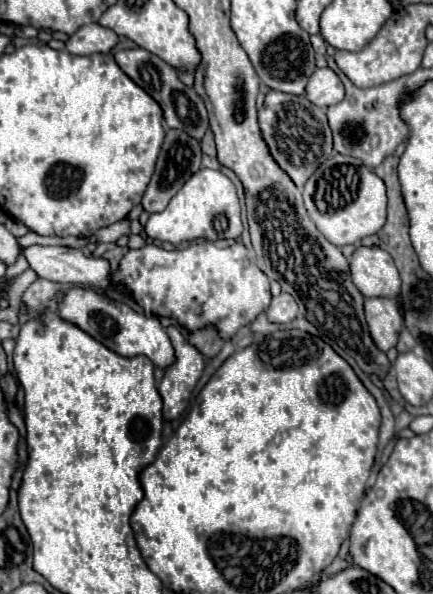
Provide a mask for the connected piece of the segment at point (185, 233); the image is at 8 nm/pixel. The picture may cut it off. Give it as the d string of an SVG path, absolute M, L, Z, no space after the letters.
M209 168L193 174L187 184L171 198L169 206L161 214L151 214L149 222L145 224L147 236L171 244L181 244L195 238L205 238L211 242L219 238L239 238L241 230L241 204L233 182L223 172Z

